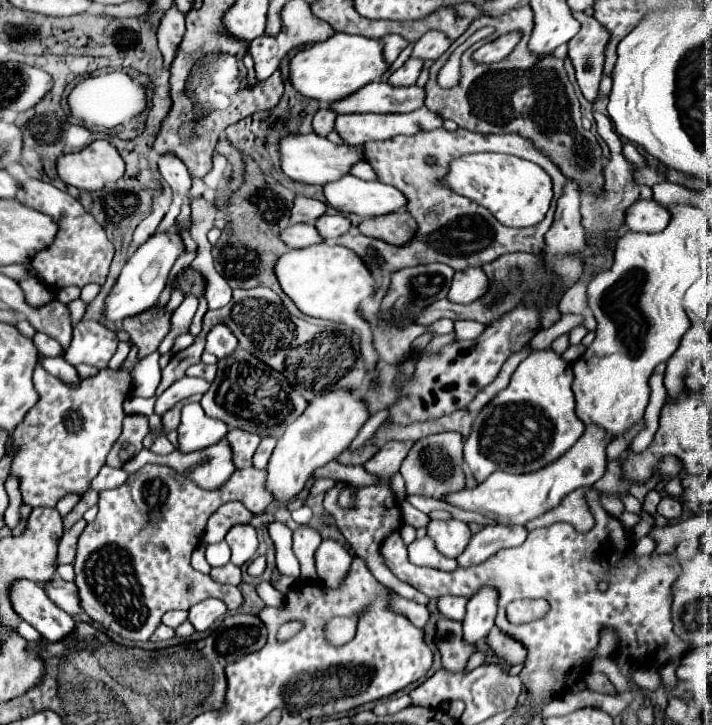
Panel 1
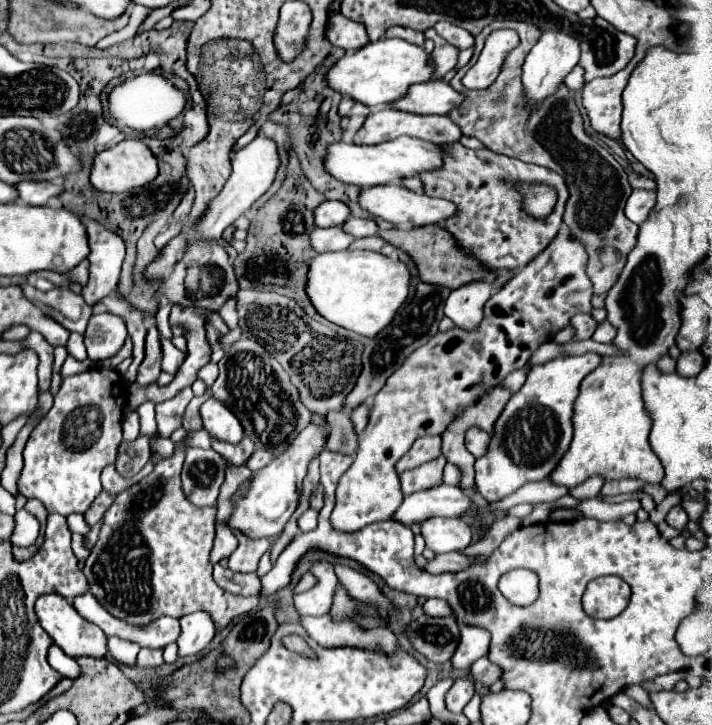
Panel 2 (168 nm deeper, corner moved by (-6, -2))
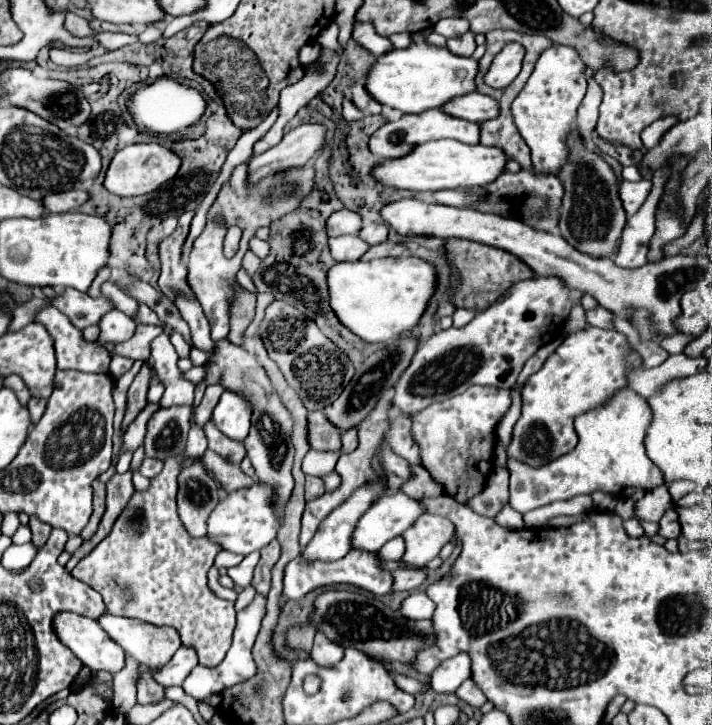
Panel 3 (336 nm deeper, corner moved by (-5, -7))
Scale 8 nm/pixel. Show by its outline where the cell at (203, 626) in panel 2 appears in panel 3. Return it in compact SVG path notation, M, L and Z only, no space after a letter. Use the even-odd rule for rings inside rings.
M180 646L172 656L172 660L152 676L162 686L180 686L196 664L198 664L196 650L190 646Z

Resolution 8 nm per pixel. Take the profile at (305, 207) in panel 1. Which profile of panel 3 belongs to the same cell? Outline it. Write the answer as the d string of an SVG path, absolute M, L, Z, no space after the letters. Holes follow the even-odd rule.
M338 210L326 220L326 232L328 236L344 236L344 234L356 234L362 226L362 218L352 210Z

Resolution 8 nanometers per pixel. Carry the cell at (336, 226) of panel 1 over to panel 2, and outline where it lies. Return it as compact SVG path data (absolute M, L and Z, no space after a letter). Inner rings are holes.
M349 217L347 223L343 225L343 231L347 231L353 237L369 237L369 235L377 235L379 233L379 227L377 227L375 219Z

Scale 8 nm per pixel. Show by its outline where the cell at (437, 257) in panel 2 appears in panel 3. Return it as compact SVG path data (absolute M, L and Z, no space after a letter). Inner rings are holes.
M450 238L444 244L444 254L452 258L450 264L456 268L458 274L454 292L450 296L450 302L458 308L472 308L480 312L488 308L498 296L502 296L502 292L506 292L506 288L510 288L514 282L528 280L534 276L534 272L526 264L522 264L522 260L518 260L516 256L498 248L490 248L480 242Z

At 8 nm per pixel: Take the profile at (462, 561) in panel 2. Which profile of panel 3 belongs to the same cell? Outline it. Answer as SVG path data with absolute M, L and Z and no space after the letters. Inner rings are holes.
M394 570L394 590L416 590L426 584L426 570Z

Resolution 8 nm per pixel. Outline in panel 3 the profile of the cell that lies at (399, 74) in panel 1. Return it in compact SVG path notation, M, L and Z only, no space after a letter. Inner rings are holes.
M468 32L468 34L462 36L462 38L450 38L448 44L446 44L446 48L450 48L450 52L456 54L456 56L464 56L464 58L468 58L468 56L472 56L472 52L476 50L474 34Z

